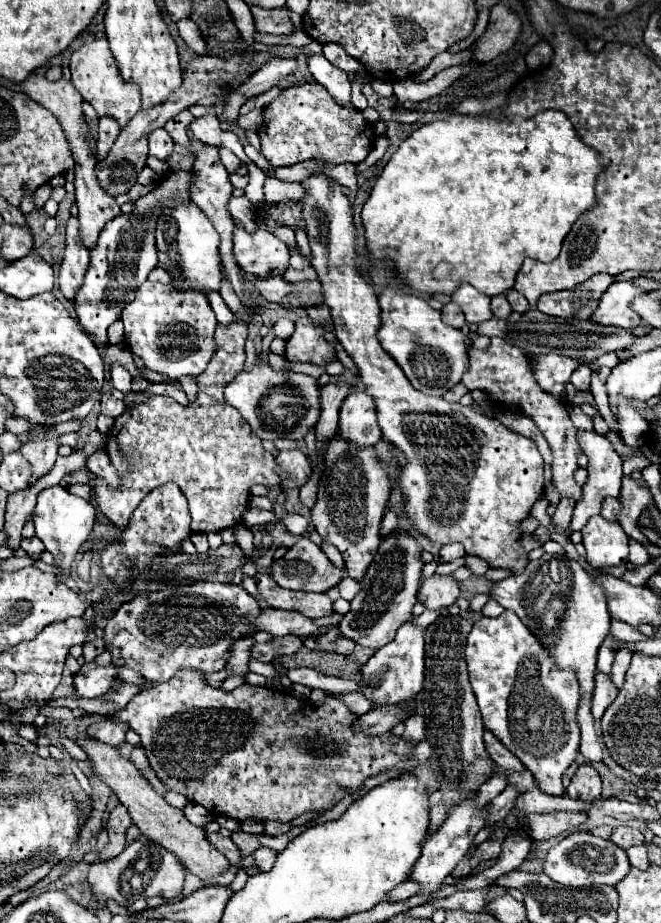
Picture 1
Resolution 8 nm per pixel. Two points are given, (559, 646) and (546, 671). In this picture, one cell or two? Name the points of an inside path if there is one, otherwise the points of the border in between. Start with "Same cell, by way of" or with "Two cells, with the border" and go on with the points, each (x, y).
Two cells, with the border (516, 613), (519, 619), (521, 619), (522, 624), (552, 654), (555, 665), (559, 669), (575, 672), (580, 687), (580, 701), (576, 717)

